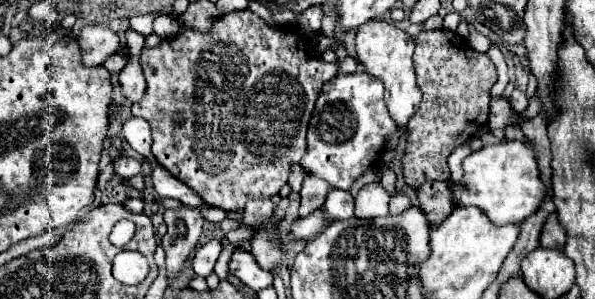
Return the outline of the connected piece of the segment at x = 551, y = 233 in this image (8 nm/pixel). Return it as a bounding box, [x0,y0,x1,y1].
[540,213,566,251]

